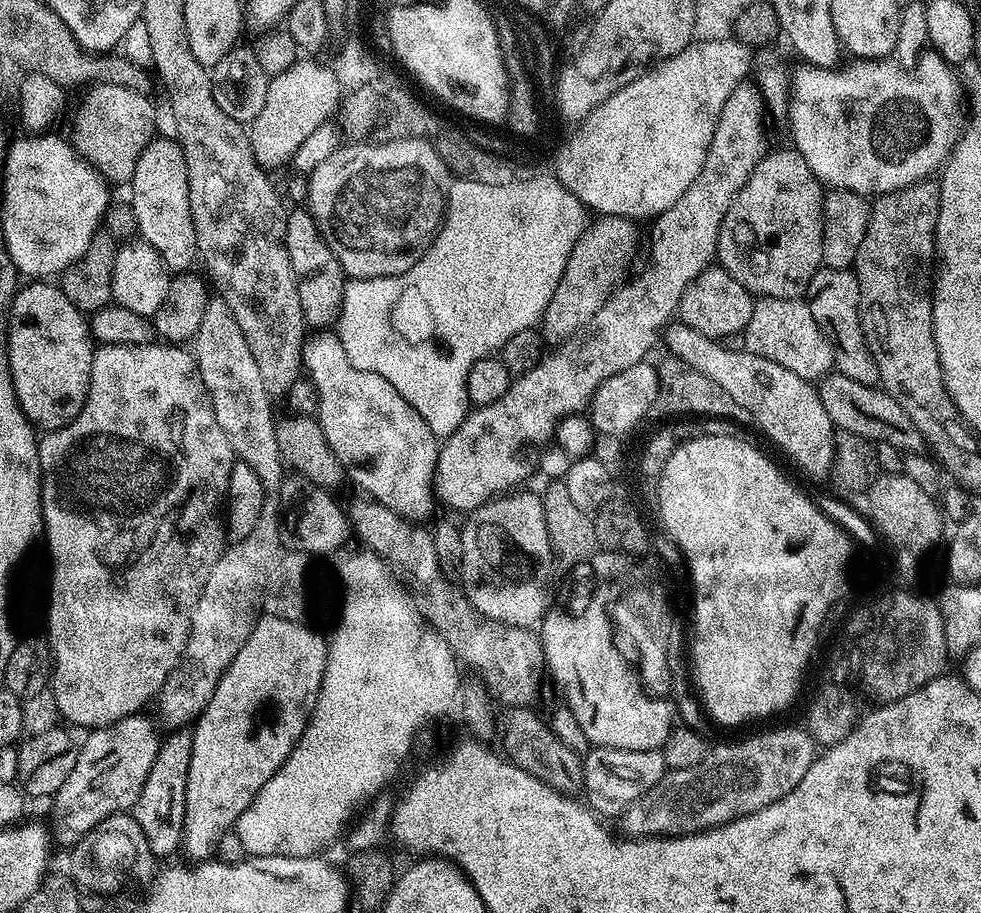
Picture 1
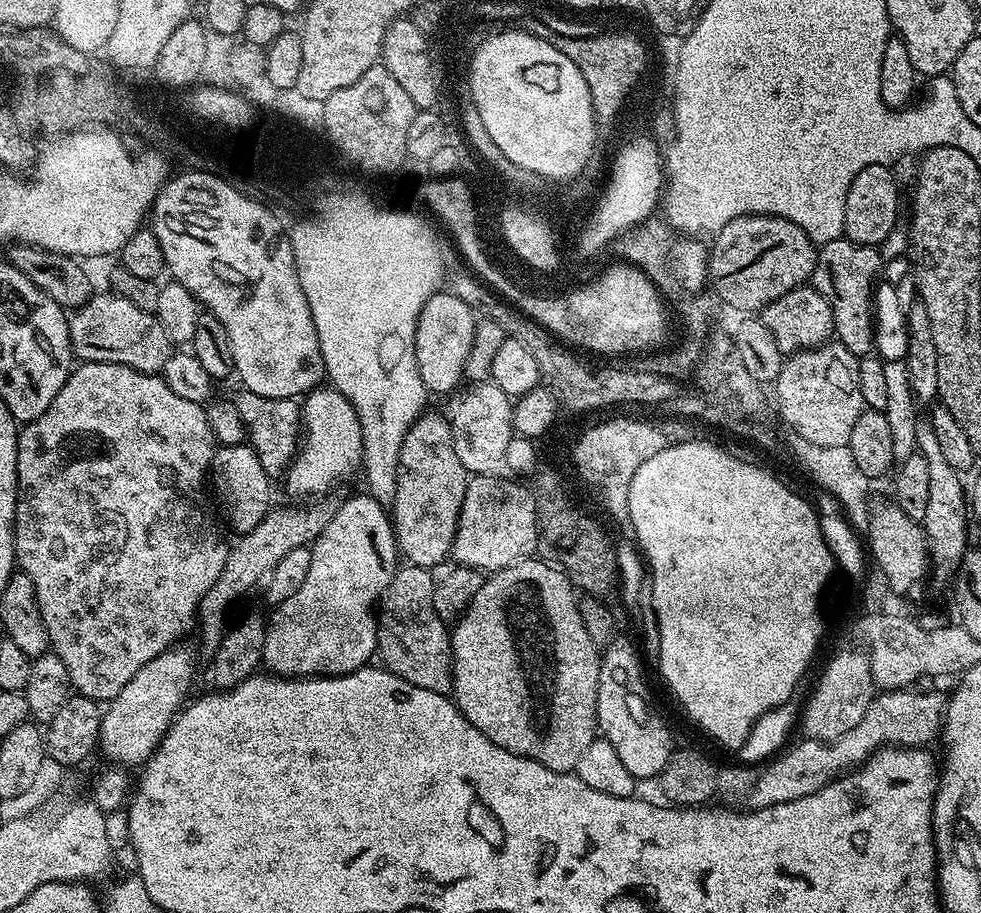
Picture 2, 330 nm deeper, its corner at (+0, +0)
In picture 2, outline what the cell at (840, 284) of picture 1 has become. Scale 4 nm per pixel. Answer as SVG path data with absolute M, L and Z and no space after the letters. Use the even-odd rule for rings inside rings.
M846 238L819 245L816 265L812 271L811 287L826 298L832 311L832 331L835 339L857 358L873 355L873 293L876 271L882 256L871 244L855 244Z

